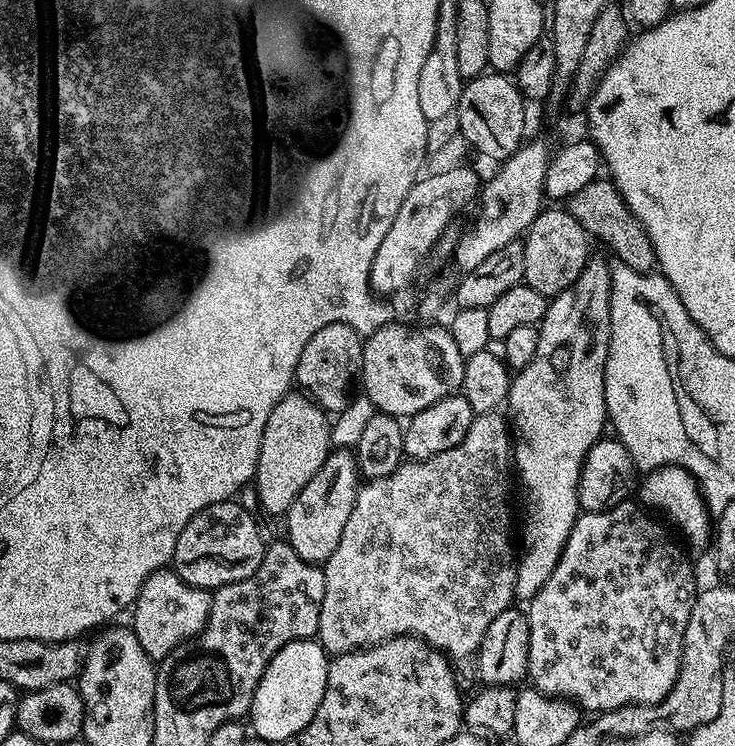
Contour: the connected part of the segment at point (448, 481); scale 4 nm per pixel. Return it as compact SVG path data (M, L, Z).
M499 411L481 412L473 415L470 430L466 430L466 438L462 438L458 446L425 460L409 459L398 465L386 478L367 481L361 487L354 510L350 510L350 518L346 521L346 530L342 530L342 542L338 542L338 550L334 550L334 554L330 554L322 566L324 593L322 614L318 618L318 639L325 652L341 656L343 652L367 648L395 636L416 636L449 658L475 657L479 653L482 638L486 630L490 630L490 622L494 622L502 610L513 607L516 594L518 556L515 551L512 553L512 508L508 505L508 475L511 477L514 472L512 445L509 421Z

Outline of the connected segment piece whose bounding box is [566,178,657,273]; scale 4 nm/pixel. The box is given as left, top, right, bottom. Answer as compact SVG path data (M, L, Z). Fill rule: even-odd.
M597 178L590 186L578 190L578 194L568 197L566 210L587 230L589 237L596 239L597 236L616 255L615 259L619 263L646 273L651 273L657 267L654 246L646 230L638 218L634 218L630 206L626 206L622 194L611 179Z

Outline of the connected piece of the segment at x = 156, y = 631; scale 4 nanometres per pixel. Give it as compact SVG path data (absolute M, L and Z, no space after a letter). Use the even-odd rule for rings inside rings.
M161 570L148 575L140 587L130 612L130 627L138 642L142 642L142 650L146 650L153 662L160 662L165 656L172 655L181 644L199 636L208 622L211 609L212 596L205 589L182 582L174 570Z

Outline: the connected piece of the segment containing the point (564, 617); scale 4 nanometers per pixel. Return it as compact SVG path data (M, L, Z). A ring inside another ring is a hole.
M625 502L605 512L581 511L574 522L574 530L570 530L570 538L566 538L566 546L558 558L558 566L554 566L554 574L550 574L550 578L546 578L546 586L542 586L542 590L538 590L538 594L534 594L526 604L528 629L530 630L527 679L530 681L531 687L547 696L569 701L585 713L590 712L589 714L616 710L627 704L656 706L667 697L675 684L676 675L680 672L683 635L698 593L696 576L692 573L692 564L684 557L683 550L668 537L667 530L658 521L651 520L643 512L645 509L639 503L636 503L637 505L632 503Z

